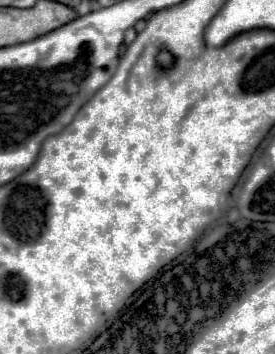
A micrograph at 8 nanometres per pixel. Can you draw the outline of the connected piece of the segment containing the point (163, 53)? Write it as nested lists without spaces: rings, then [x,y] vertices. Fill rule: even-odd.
[[[161,48],[161,50],[159,50],[159,54],[157,54],[157,68],[159,68],[159,70],[163,70],[163,72],[167,72],[169,68],[173,68],[173,64],[175,64],[173,54],[171,54],[171,52],[167,52],[165,48]]]

